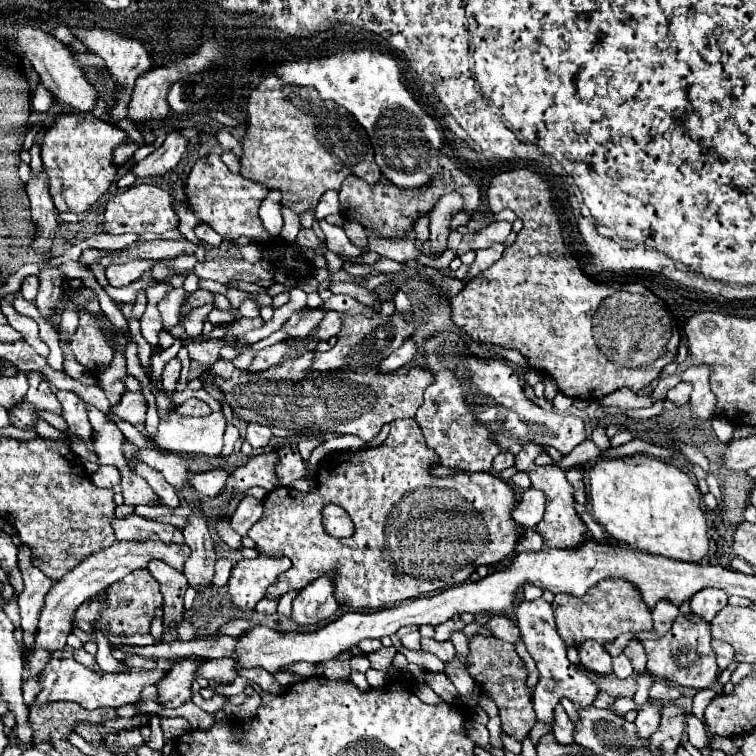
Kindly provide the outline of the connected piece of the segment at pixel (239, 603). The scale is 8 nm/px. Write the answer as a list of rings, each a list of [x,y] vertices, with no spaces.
[[[256,557],[256,559],[242,559],[232,569],[228,591],[232,597],[234,607],[248,611],[254,609],[256,603],[264,597],[266,589],[274,583],[274,579],[290,569],[290,559],[270,559],[270,557]]]

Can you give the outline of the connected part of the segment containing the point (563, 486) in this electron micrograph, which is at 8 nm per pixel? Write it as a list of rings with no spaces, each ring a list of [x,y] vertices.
[[[528,443],[518,455],[516,455],[516,461],[514,461],[514,467],[518,471],[526,471],[530,481],[532,481],[532,487],[542,491],[546,495],[546,513],[542,517],[542,521],[536,525],[536,531],[544,537],[544,549],[576,549],[584,543],[584,539],[588,537],[588,529],[584,525],[584,521],[580,519],[578,511],[576,511],[576,501],[574,501],[574,491],[572,491],[572,485],[566,481],[566,473],[556,467],[556,465],[548,465],[548,467],[536,467],[534,465],[534,459],[542,453],[544,449],[540,445],[534,445],[534,443]]]

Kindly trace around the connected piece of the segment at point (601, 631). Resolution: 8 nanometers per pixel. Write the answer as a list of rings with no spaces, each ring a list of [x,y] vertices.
[[[604,579],[602,583],[590,587],[582,597],[556,595],[552,609],[558,625],[558,635],[568,647],[580,647],[588,639],[606,645],[622,633],[652,631],[652,613],[644,605],[636,585],[626,579]]]

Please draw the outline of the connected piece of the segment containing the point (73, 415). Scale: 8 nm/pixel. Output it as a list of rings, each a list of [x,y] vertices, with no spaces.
[[[58,391],[56,397],[62,403],[62,419],[66,421],[68,431],[80,439],[90,439],[92,431],[90,431],[90,423],[86,419],[84,401],[78,395],[74,395],[72,391]]]

